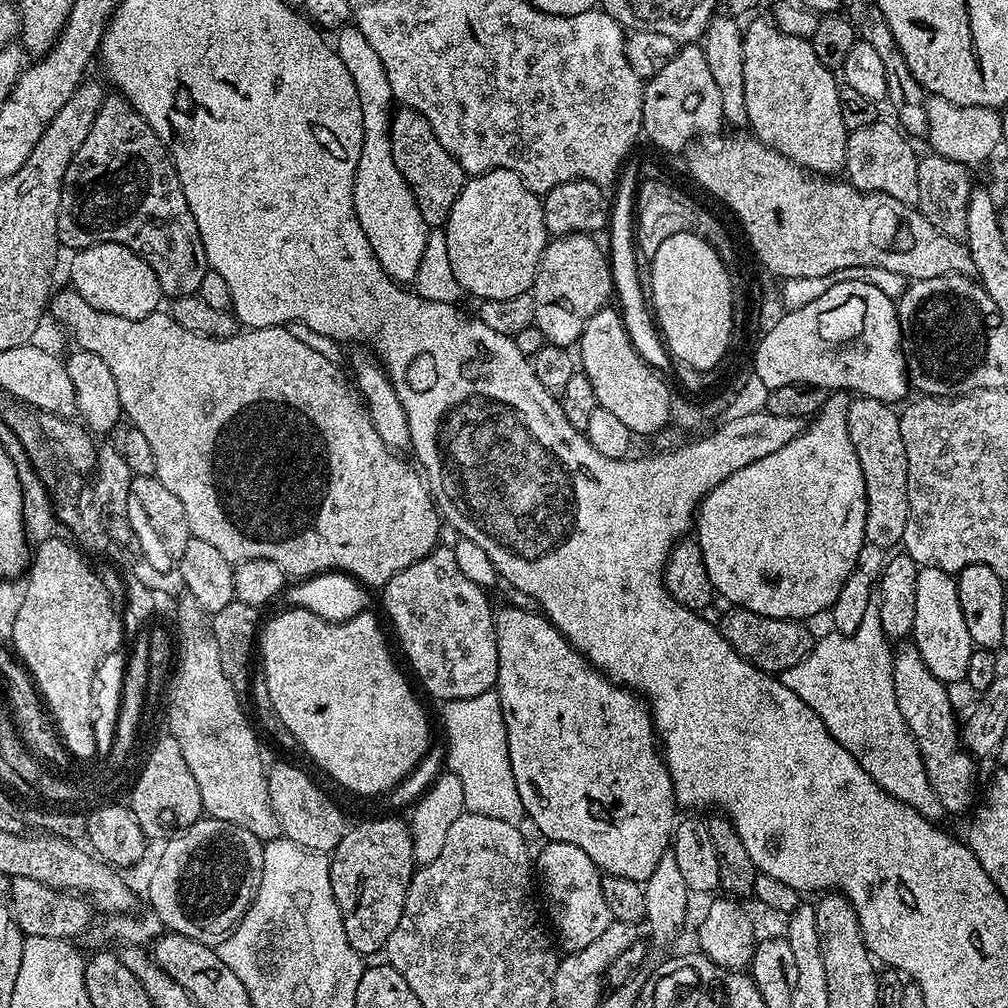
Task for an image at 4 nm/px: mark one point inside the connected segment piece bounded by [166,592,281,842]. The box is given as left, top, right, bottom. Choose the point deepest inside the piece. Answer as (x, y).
(204, 716)

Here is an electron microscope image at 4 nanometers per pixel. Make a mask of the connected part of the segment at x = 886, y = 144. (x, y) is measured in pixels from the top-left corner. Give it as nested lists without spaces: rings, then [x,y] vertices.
[[[877,118],[870,126],[849,132],[843,171],[848,172],[847,183],[853,184],[859,192],[881,192],[890,198],[898,198],[898,202],[916,206],[918,152],[912,149],[913,141],[895,123],[892,124]]]

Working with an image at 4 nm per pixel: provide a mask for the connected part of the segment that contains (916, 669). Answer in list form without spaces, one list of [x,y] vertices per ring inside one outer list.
[[[912,642],[901,643],[895,649],[892,657],[892,678],[898,710],[902,710],[902,718],[906,718],[906,726],[918,746],[930,786],[938,802],[942,802],[945,813],[967,813],[973,807],[972,787],[976,784],[976,768],[972,765],[973,757],[962,747],[958,720],[956,724],[956,716],[952,713],[952,700],[948,697],[949,685],[943,684],[941,680],[934,678],[934,674],[930,674],[926,662],[922,662],[922,654],[918,654],[916,645]]]

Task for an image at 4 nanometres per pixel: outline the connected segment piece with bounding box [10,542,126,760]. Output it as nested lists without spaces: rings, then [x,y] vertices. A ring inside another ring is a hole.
[[[46,543],[43,551],[33,557],[30,564],[28,582],[23,585],[25,598],[22,599],[22,606],[19,607],[18,614],[13,622],[13,634],[10,639],[11,647],[18,655],[22,655],[32,665],[33,672],[39,677],[39,681],[35,684],[36,690],[42,697],[43,703],[46,705],[47,711],[50,713],[51,719],[54,721],[54,728],[58,733],[59,739],[62,741],[64,748],[70,757],[77,760],[88,760],[91,756],[97,755],[95,746],[94,722],[93,722],[93,696],[91,694],[91,686],[94,681],[95,670],[98,669],[98,664],[107,652],[121,651],[120,639],[126,636],[126,631],[122,623],[122,616],[116,612],[116,602],[113,592],[105,589],[105,584],[101,583],[100,572],[97,569],[92,569],[88,565],[89,557],[85,555],[81,549],[69,551],[68,547],[60,543]]]

